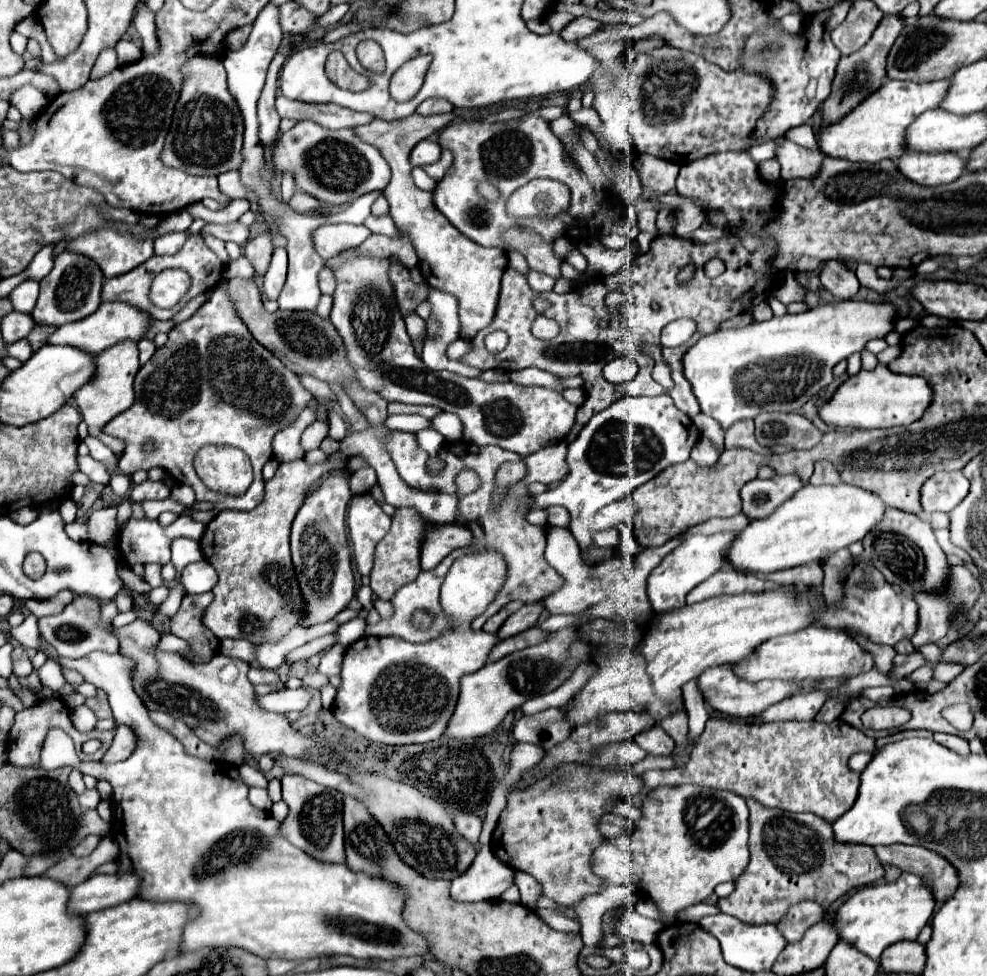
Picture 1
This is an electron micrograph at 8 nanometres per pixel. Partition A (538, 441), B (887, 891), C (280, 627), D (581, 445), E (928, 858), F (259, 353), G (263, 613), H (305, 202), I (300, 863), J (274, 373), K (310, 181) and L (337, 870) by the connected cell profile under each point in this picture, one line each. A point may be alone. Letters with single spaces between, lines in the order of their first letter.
A
B
C G
D
E
F J
H
I L
K

